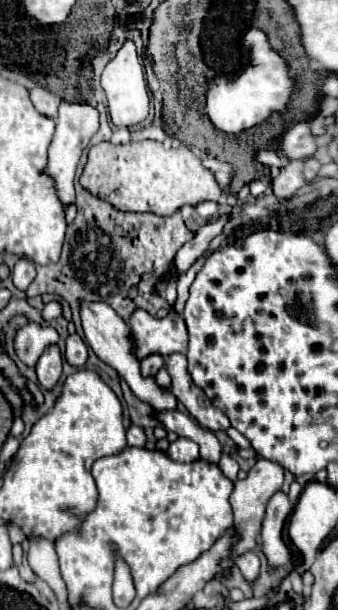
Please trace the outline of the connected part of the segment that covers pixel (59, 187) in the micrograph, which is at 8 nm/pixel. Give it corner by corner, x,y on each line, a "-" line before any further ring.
61,101
59,115
57,115
55,123
57,123
57,131
55,131
53,143
49,145
49,157
47,157
47,165
45,165
43,173
53,179
55,193
57,193
57,199
61,201
61,205
69,207
69,205
75,203
75,189
73,189
75,169
77,169
79,157
81,157
81,151
89,145
91,137
99,129
99,111
95,107
91,107
91,105

